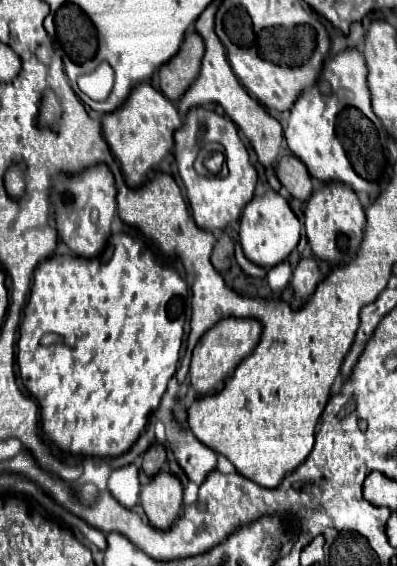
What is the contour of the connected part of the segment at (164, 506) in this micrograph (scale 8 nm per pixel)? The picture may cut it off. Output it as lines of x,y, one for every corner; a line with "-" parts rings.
162,470
154,478
150,478
146,486
142,486
140,502
150,524
166,530
180,514
182,484
172,472

